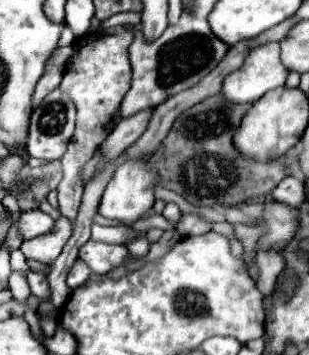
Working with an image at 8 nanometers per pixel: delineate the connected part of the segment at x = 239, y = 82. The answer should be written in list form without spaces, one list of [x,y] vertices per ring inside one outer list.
[[[278,42],[256,46],[246,56],[244,64],[228,74],[222,82],[222,96],[228,102],[256,102],[268,90],[284,86],[288,70],[280,62]]]

